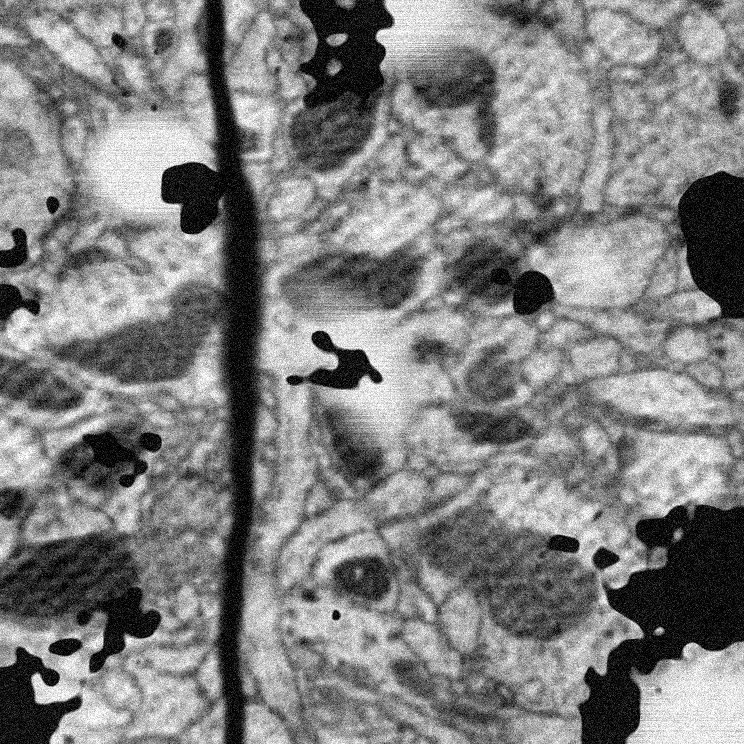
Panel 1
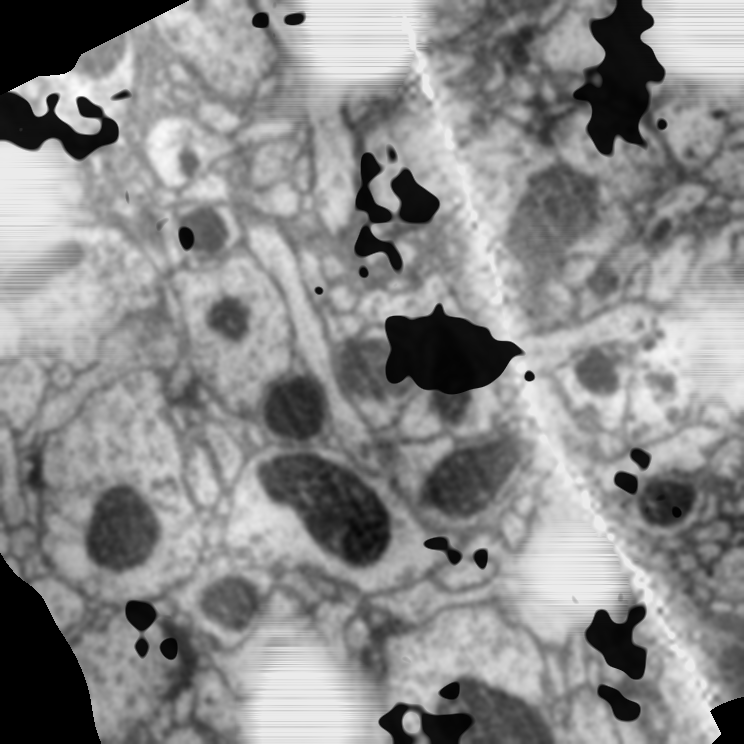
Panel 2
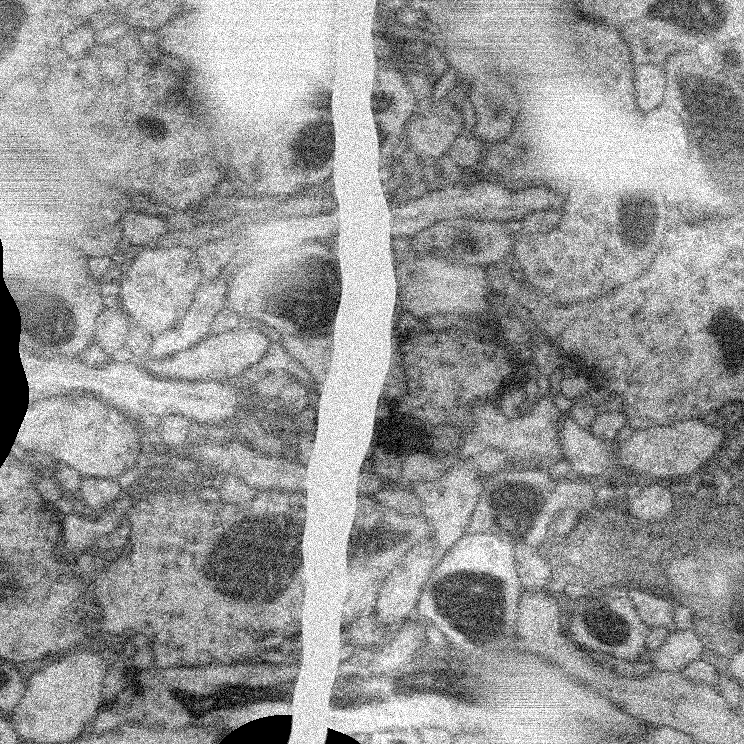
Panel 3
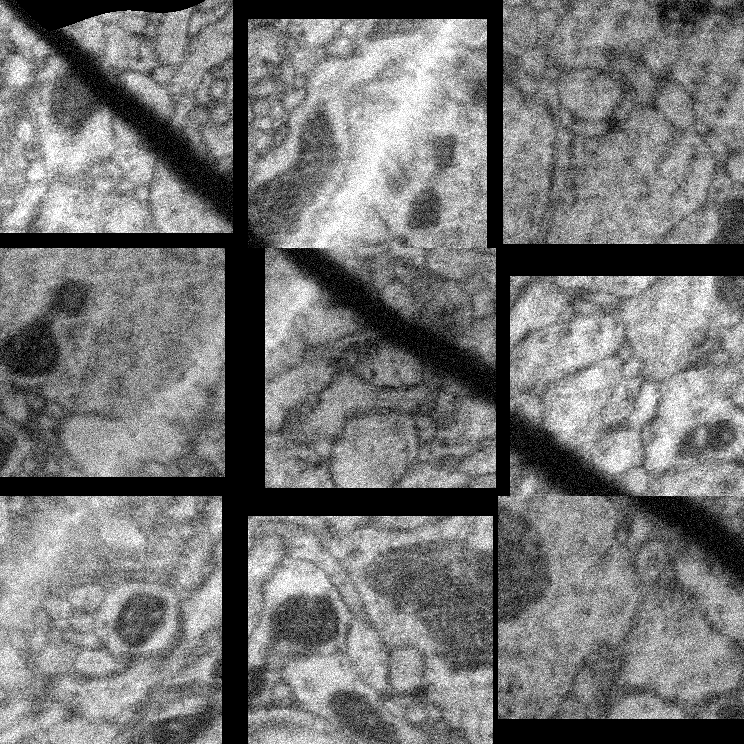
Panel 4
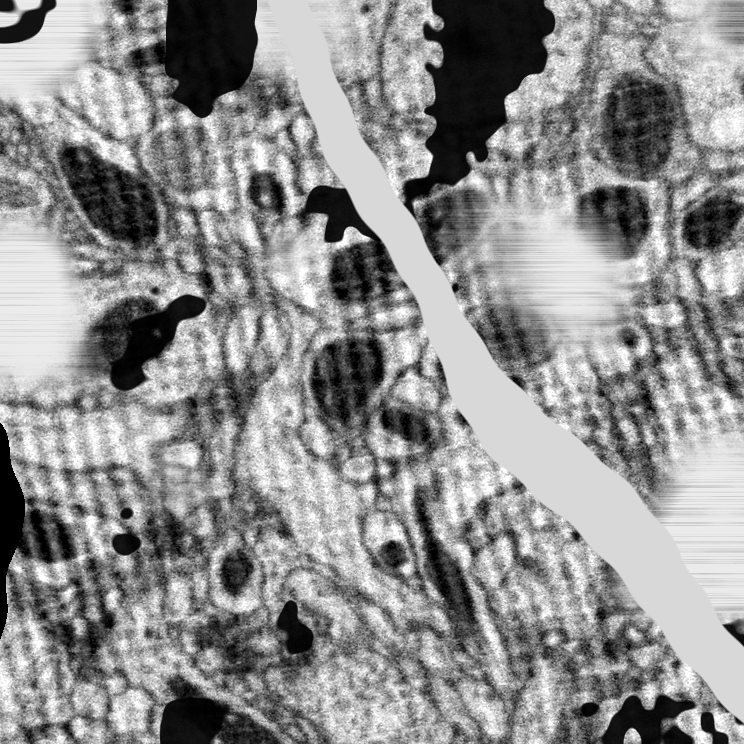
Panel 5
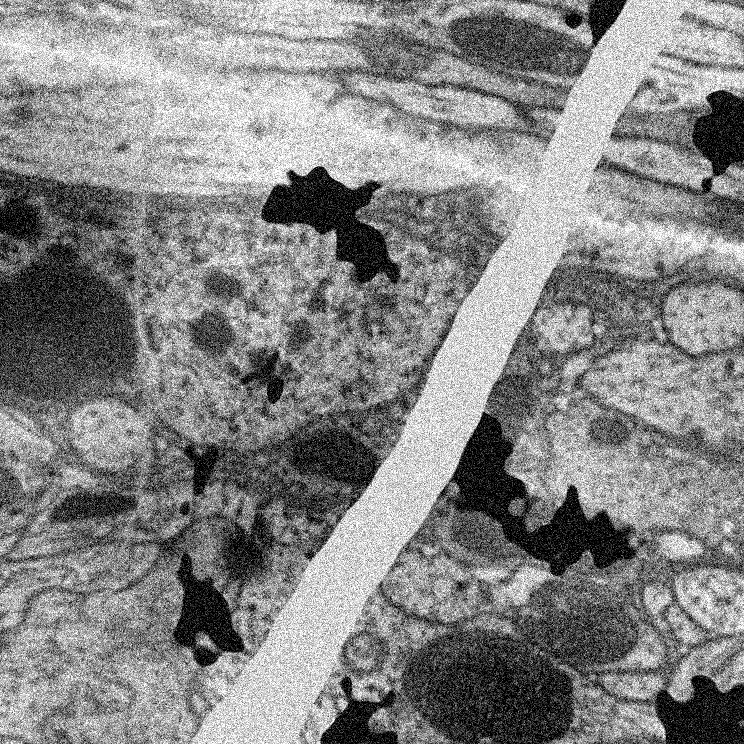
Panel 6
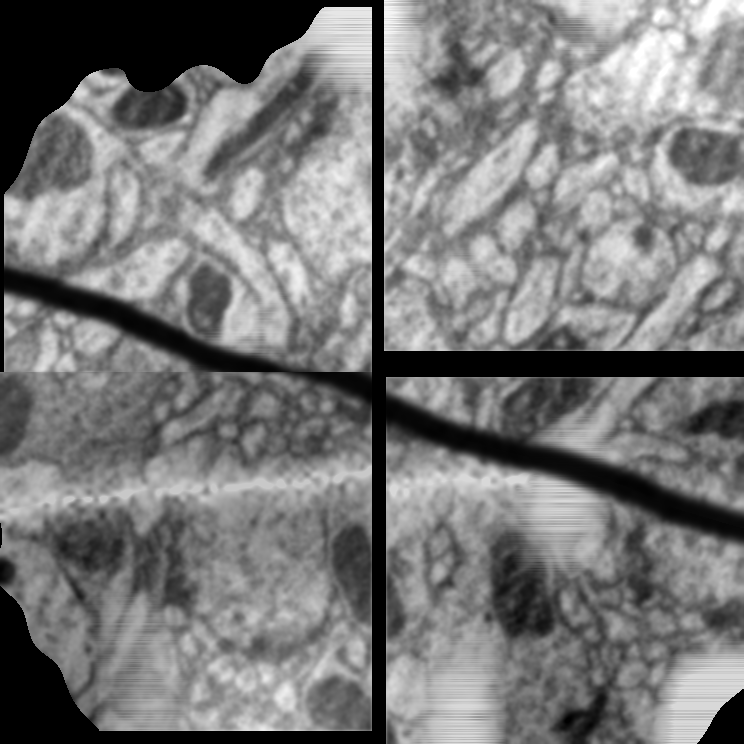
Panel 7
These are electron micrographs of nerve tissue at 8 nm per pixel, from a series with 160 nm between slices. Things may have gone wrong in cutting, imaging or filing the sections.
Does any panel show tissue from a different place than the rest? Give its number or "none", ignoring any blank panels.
6

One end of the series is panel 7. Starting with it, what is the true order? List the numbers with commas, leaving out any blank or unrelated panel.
7, 3, 4, 1, 2, 5

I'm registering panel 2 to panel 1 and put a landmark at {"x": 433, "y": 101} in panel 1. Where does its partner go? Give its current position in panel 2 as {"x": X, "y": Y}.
{"x": 160, "y": 520}

